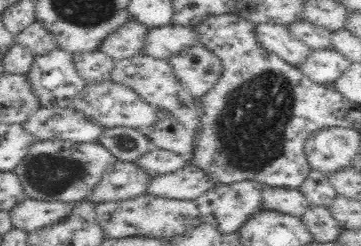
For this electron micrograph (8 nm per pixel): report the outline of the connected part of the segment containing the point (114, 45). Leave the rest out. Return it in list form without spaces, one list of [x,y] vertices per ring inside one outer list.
[[[130,19],[107,35],[97,50],[113,60],[141,55],[148,31],[149,28],[143,26],[141,22]]]

